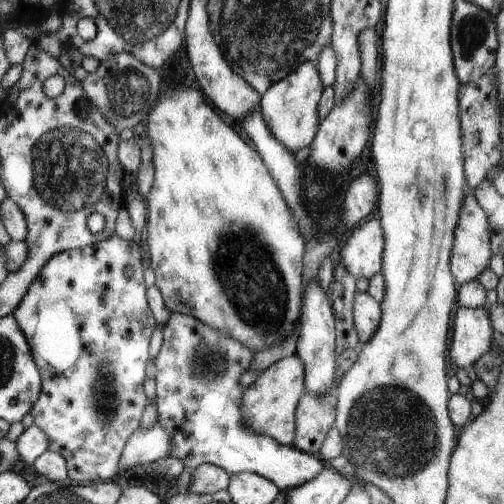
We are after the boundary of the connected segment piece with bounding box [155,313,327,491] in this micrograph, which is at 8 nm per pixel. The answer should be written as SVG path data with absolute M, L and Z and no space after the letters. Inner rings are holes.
M172 313L161 331L163 343L155 356L158 372L155 376L155 402L157 422L174 438L170 456L179 458L185 468L190 470L202 463L210 463L224 468L230 475L244 471L253 472L279 485L282 491L307 483L326 468L327 464L319 454L310 454L292 445L280 444L280 441L268 435L248 430L244 424L241 402L245 388L239 384L239 378L250 368L254 358L254 353L248 346L204 324L195 316L182 313Z

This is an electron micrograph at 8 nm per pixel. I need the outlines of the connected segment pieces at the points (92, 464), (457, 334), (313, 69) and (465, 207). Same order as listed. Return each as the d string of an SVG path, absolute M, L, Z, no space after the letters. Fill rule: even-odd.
M118 234L110 235L106 240L101 240L96 244L89 244L86 248L68 249L59 252L48 259L46 266L42 268L34 282L28 287L27 294L20 299L19 306L15 308L13 315L19 322L20 328L28 332L27 340L32 340L32 352L36 352L36 360L40 360L40 368L44 368L44 396L39 396L39 400L29 412L34 419L33 424L41 428L48 437L51 451L60 453L60 456L67 460L69 478L82 484L82 482L108 481L119 469L119 462L122 460L122 448L127 444L130 436L138 430L140 426L140 416L146 408L146 402L150 402L144 394L144 378L146 378L146 362L148 362L148 344L150 336L154 330L154 316L148 308L146 300L146 282L144 282L144 266L142 266L142 254L140 245L134 240L122 239ZM130 265L134 274L132 278L124 276L125 266Z
M458 307L449 359L455 369L468 368L491 350L494 325L490 313L482 307Z
M306 61L262 93L261 113L268 128L293 153L305 146L311 146L322 126L321 118L318 117L318 102L323 90L323 81L316 63Z
M469 190L467 198L462 199L456 228L453 230L453 245L451 250L451 271L460 284L478 279L480 273L489 266L491 251L490 228L488 218L480 207L473 191Z

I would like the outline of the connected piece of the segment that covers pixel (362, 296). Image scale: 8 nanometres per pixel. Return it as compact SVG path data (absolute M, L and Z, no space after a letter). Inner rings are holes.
M368 291L359 292L355 296L354 319L359 339L365 343L375 335L382 322L382 304Z

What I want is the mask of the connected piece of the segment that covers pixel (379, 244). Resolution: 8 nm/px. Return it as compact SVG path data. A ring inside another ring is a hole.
M372 218L372 220L368 220L365 224L353 230L339 252L339 260L357 280L362 277L371 279L382 271L384 248L386 248L386 237L383 233L382 220Z

